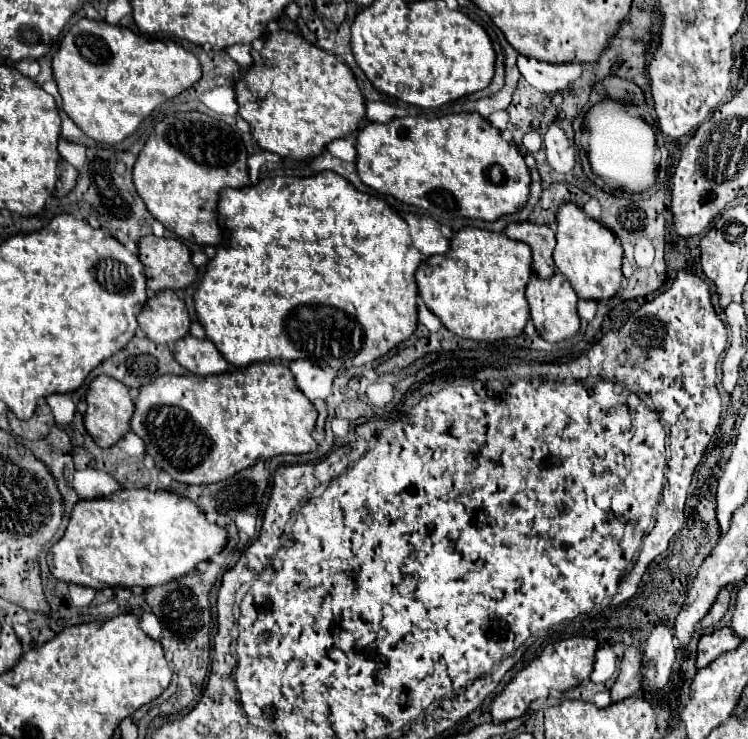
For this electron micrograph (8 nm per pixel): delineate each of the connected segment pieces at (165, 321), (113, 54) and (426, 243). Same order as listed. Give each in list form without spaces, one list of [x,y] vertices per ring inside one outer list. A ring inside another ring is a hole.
[[[170,289],[148,299],[144,311],[138,317],[138,323],[154,343],[168,347],[190,335],[188,309],[184,301]]]
[[[82,19],[70,27],[64,35],[58,53],[52,59],[54,79],[60,89],[66,115],[94,141],[116,145],[130,137],[142,121],[162,103],[174,99],[182,91],[190,89],[202,77],[200,61],[194,53],[182,49],[176,41],[150,41],[144,35],[132,33],[128,27],[110,25],[106,21]]]
[[[410,213],[410,215],[406,215],[406,223],[410,229],[412,245],[424,257],[446,255],[450,251],[450,239],[442,235],[442,231],[440,231],[442,225],[438,221],[434,221],[432,217]]]

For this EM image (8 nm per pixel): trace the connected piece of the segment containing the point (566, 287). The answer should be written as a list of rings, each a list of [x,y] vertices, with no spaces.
[[[556,271],[556,275],[546,281],[532,277],[526,287],[526,299],[530,303],[530,315],[536,325],[536,331],[540,333],[542,339],[546,339],[550,343],[558,343],[558,341],[566,341],[566,339],[572,339],[578,335],[578,331],[580,331],[580,317],[576,311],[578,297],[576,297],[574,289],[570,287],[568,279],[560,271]]]

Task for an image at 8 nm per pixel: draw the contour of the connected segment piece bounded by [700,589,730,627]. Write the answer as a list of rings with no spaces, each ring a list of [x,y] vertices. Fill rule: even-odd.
[[[722,589],[722,591],[718,593],[718,597],[716,597],[712,609],[710,609],[710,611],[704,615],[704,619],[700,621],[700,625],[702,625],[702,627],[712,627],[712,625],[716,625],[716,623],[726,615],[728,605],[730,605],[730,593],[728,593],[726,589]]]

